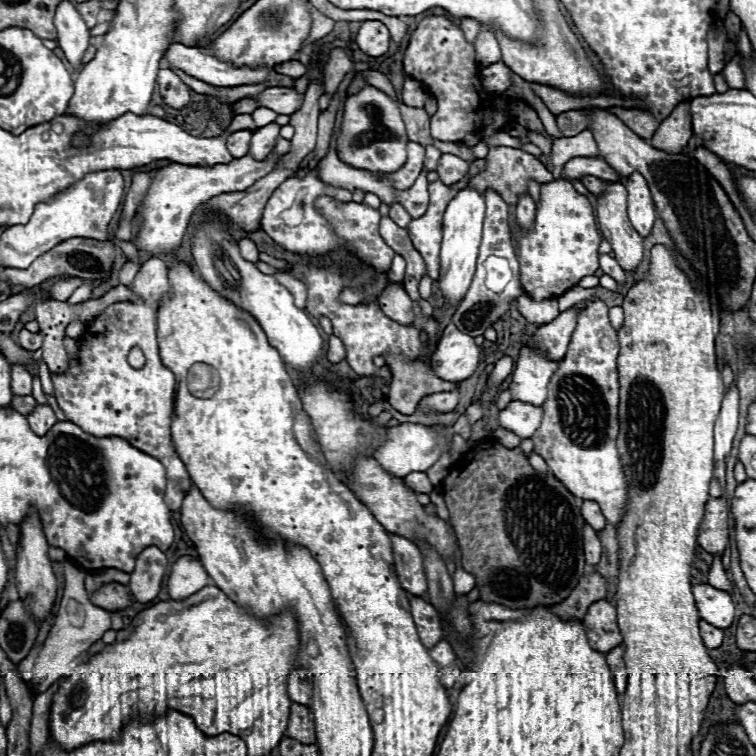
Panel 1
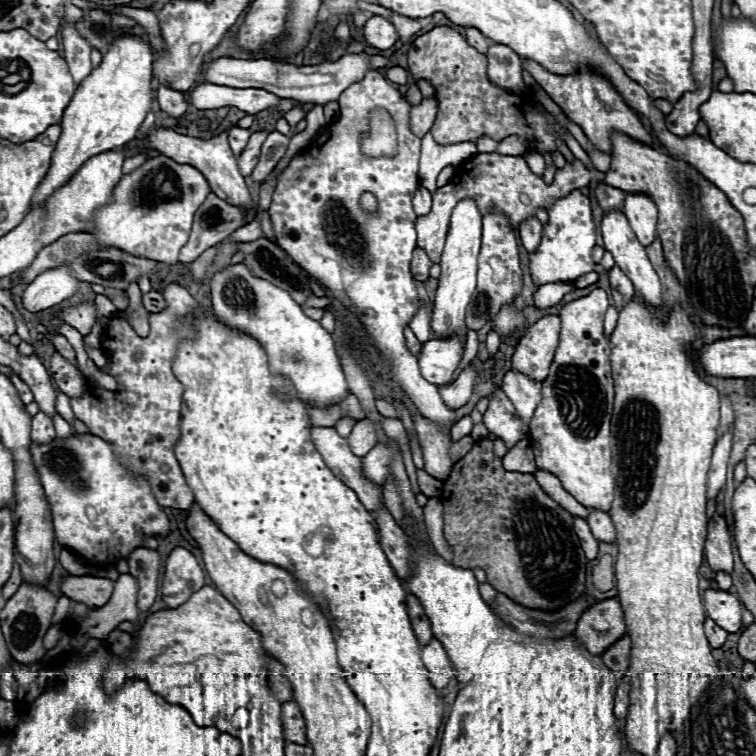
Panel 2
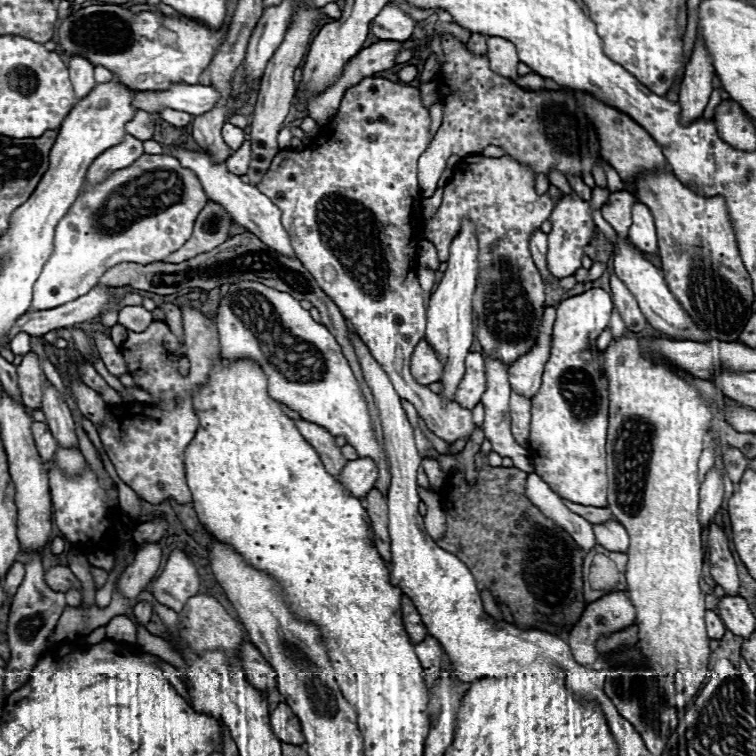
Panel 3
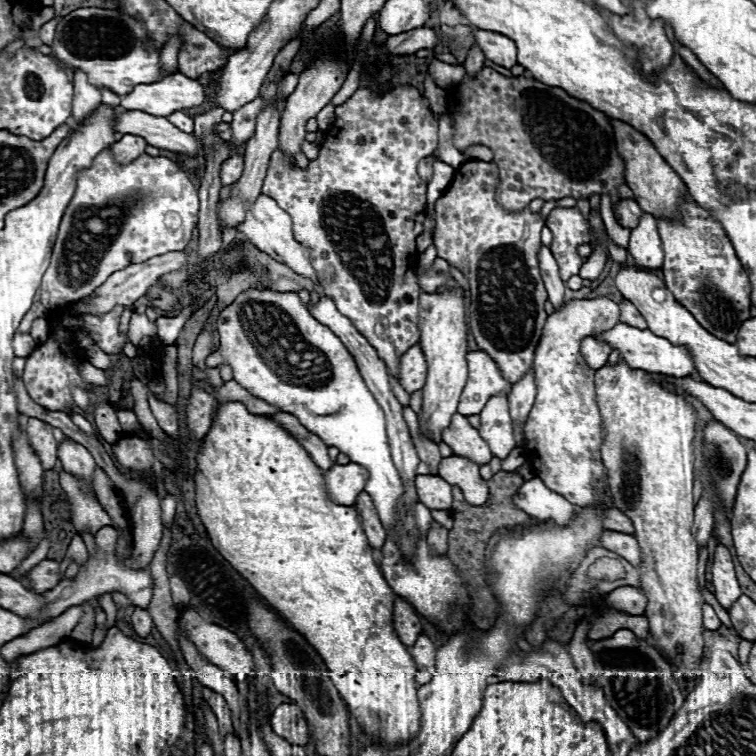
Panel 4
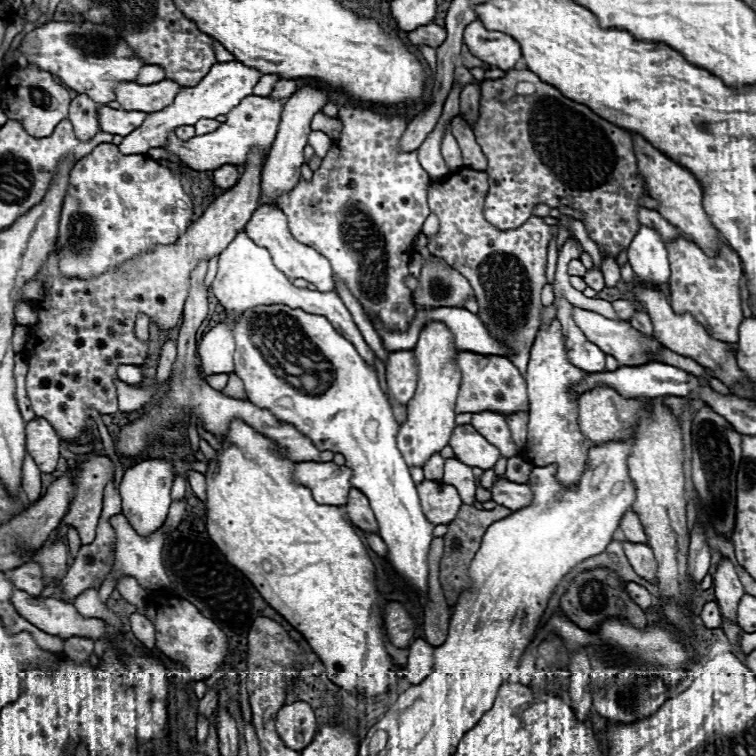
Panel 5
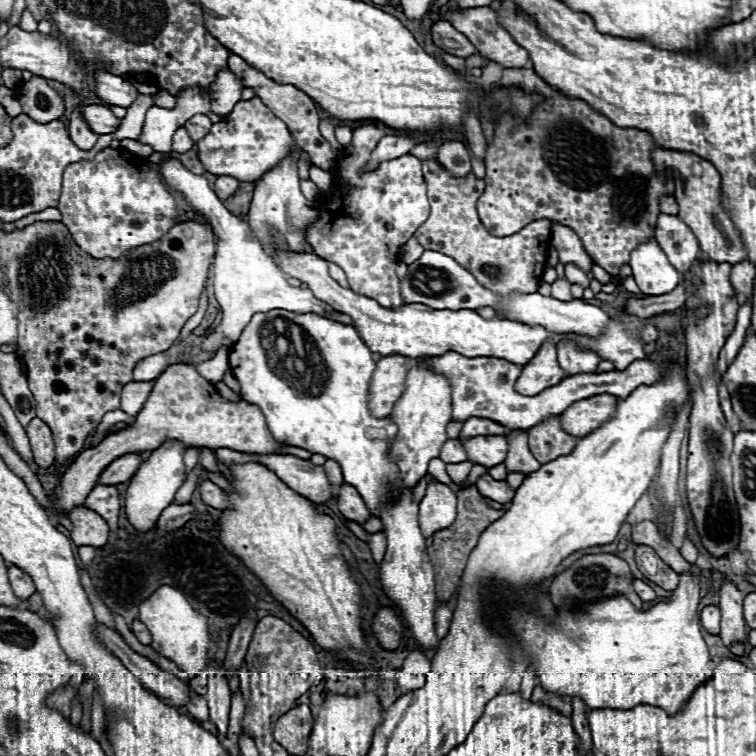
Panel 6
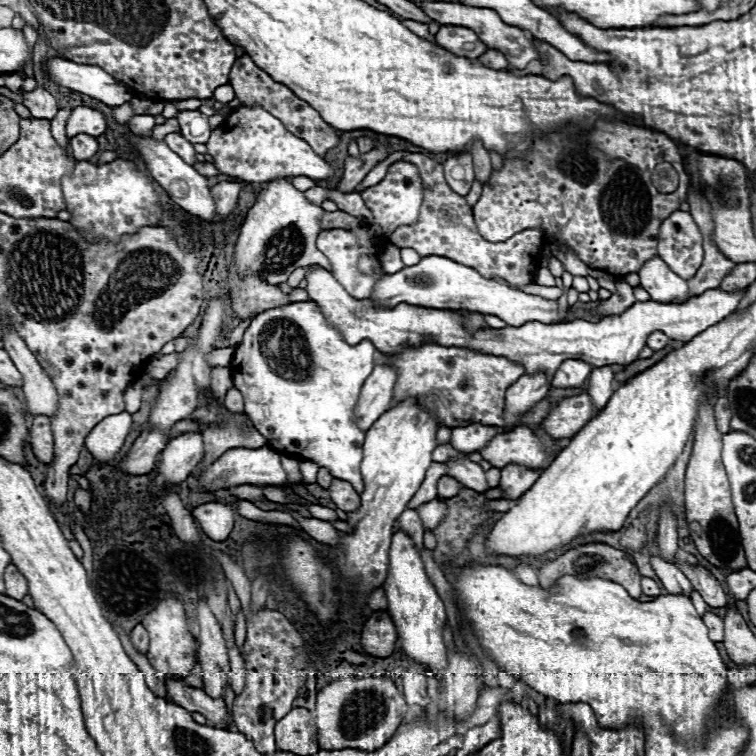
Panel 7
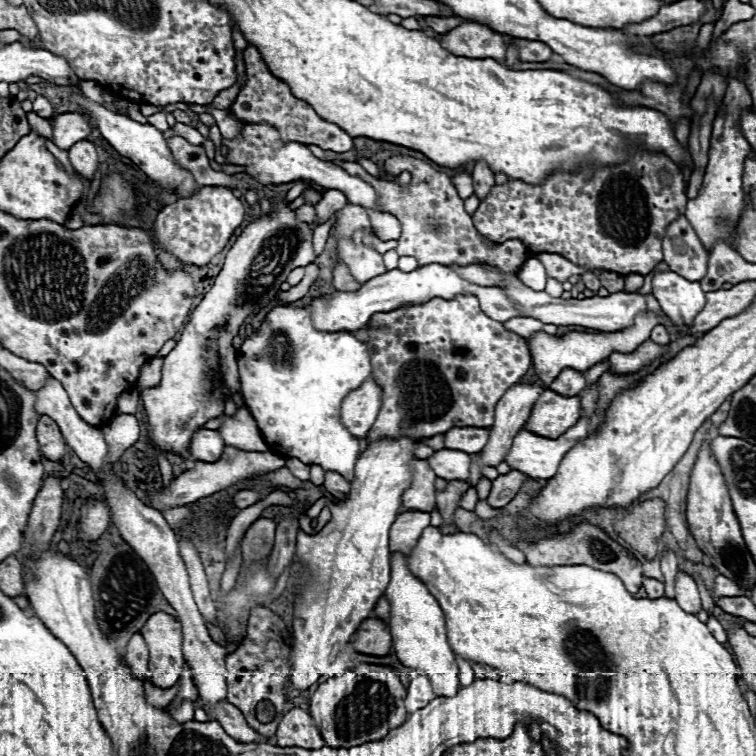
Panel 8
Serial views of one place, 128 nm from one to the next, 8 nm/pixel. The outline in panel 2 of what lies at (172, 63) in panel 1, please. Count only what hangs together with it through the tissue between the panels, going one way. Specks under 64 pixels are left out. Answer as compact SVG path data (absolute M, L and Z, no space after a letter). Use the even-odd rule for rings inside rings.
M344 54L336 62L322 62L318 66L296 66L296 64L278 64L274 60L266 58L250 58L250 60L236 60L236 58L218 58L208 64L204 64L204 80L218 86L230 86L230 88L260 88L266 92L272 92L280 98L294 98L302 104L326 104L332 100L338 100L342 90L346 86L360 80L368 70L370 54Z

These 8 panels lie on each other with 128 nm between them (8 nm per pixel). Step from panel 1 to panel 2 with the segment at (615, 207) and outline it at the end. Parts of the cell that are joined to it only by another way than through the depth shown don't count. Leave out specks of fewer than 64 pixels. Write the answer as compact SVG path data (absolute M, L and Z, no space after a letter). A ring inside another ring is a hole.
M608 210L604 216L602 216L602 222L600 222L600 232L602 232L602 238L604 238L604 248L608 252L612 252L614 260L616 260L616 266L620 266L624 270L624 274L634 282L634 288L636 288L636 294L650 306L654 308L662 308L662 288L660 288L660 280L656 276L656 272L652 270L652 264L646 256L646 250L644 246L638 242L636 234L632 232L624 212L620 210Z

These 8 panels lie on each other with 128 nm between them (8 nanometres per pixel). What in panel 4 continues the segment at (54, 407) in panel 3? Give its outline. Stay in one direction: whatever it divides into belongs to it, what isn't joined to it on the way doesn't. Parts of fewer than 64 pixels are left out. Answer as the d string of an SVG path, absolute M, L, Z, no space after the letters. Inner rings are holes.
M66 438L58 446L58 458L60 458L66 472L70 472L74 476L80 476L86 482L92 482L92 472L96 468L96 462L94 462L92 454L84 446L80 446L74 440Z

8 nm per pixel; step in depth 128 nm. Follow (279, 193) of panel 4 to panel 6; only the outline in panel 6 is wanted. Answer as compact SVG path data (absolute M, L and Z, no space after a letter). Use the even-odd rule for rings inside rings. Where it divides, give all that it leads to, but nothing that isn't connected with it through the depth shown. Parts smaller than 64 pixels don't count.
M374 124L354 128L354 136L350 146L346 146L336 156L336 172L332 172L332 186L326 196L318 196L318 218L306 228L304 238L312 246L312 250L326 258L328 262L338 264L350 282L350 288L356 294L366 298L374 298L384 308L402 308L406 302L400 296L400 280L396 276L396 266L400 262L402 246L410 240L410 236L426 222L430 216L430 204L426 198L426 182L422 176L422 162L416 156L402 156L388 162L380 162L374 170L366 172L364 166L372 156L376 144L384 138L384 130Z

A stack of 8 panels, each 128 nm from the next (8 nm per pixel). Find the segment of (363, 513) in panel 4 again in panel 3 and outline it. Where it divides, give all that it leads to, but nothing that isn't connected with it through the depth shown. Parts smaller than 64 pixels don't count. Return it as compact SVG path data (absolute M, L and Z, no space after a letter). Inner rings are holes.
M374 488L366 496L366 510L372 522L372 532L374 532L374 544L380 552L380 556L390 562L392 552L390 552L390 534L388 534L388 502L386 498Z

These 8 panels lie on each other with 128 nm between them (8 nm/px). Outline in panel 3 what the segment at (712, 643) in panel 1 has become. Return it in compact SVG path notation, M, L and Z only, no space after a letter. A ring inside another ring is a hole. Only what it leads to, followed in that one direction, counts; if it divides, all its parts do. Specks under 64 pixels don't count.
M712 610L706 612L706 628L708 628L710 640L720 640L724 636L724 632L726 632L720 616L716 612L712 612Z

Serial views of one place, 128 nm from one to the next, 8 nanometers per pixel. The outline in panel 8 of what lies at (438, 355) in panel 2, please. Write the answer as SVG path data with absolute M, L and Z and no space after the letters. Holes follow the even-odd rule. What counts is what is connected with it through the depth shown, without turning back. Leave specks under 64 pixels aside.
M368 378L358 390L352 390L340 408L342 424L358 438L366 438L382 406L382 386Z

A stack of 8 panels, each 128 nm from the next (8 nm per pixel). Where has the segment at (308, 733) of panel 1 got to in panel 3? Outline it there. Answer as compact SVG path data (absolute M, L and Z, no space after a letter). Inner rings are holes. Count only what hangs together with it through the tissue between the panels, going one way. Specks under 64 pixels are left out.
M280 704L272 716L272 728L274 728L274 734L278 740L286 742L286 744L304 744L304 734L302 734L302 728L300 728L300 722L298 722L298 716L288 708L288 704Z

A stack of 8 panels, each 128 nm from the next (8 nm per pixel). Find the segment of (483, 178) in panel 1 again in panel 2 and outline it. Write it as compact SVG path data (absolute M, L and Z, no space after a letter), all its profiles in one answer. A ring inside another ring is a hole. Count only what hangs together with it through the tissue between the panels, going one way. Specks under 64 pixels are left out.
M478 154L472 156L472 160L460 164L462 168L458 168L456 172L462 174L454 174L452 180L438 188L432 194L432 210L426 216L418 216L416 220L416 232L418 232L418 248L426 250L428 258L438 264L440 256L442 256L442 248L446 242L446 232L448 232L448 224L450 224L450 214L452 208L456 206L456 202L460 202L462 198L474 198L478 202L478 208L482 214L486 214L490 208L500 210L502 214L506 214L512 222L512 228L518 230L518 226L528 218L536 214L536 208L544 206L548 208L554 200L570 194L572 190L578 190L582 186L588 186L592 180L602 182L604 180L604 172L598 170L588 170L580 160L568 162L562 170L556 170L554 182L550 186L546 186L540 176L532 174L528 164L524 162L522 156L504 156L504 154Z

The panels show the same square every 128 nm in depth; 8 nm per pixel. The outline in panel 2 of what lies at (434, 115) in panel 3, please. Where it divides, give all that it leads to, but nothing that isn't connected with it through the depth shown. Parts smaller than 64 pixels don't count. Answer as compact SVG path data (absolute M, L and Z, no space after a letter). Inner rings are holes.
M430 134L422 138L422 156L420 156L420 184L428 188L430 192L436 190L436 176L446 166L458 166L470 159L470 156L477 154L477 147L474 143L463 142L440 146L432 140Z

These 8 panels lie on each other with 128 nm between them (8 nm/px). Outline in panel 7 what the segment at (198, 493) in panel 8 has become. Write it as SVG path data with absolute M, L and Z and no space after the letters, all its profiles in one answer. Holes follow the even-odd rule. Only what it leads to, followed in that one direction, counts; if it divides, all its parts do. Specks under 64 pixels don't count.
M268 446L262 448L230 448L226 450L198 480L198 486L204 492L216 490L216 488L226 488L226 486L240 486L240 484L274 484L274 486L298 486L298 484L306 484L304 480L290 484L288 476L282 468L280 462L280 454L276 450L270 450Z

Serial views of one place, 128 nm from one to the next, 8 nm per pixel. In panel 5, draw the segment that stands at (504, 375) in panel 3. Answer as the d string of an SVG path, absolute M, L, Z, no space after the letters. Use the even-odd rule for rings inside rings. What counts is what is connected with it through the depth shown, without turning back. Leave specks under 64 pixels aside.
M486 410L486 412L474 414L470 424L472 424L492 446L496 446L504 458L518 456L518 450L516 450L516 444L514 444L512 436L510 436L508 422L506 422L506 416L504 416L504 414L488 412L488 410Z

